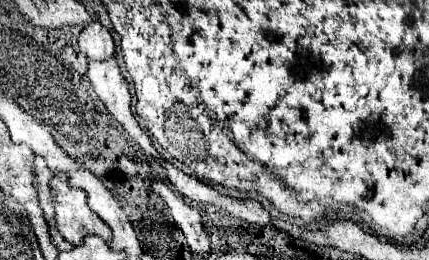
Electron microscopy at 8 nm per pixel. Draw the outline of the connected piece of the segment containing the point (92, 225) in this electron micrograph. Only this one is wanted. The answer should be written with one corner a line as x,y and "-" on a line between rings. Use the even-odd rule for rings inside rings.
55,172
49,186
55,198
53,208
57,230
67,242
79,244
89,234
101,236
103,240
111,238
111,230
107,228
107,224
103,224
103,220
93,210
89,210
85,192
79,188
71,188
63,172

